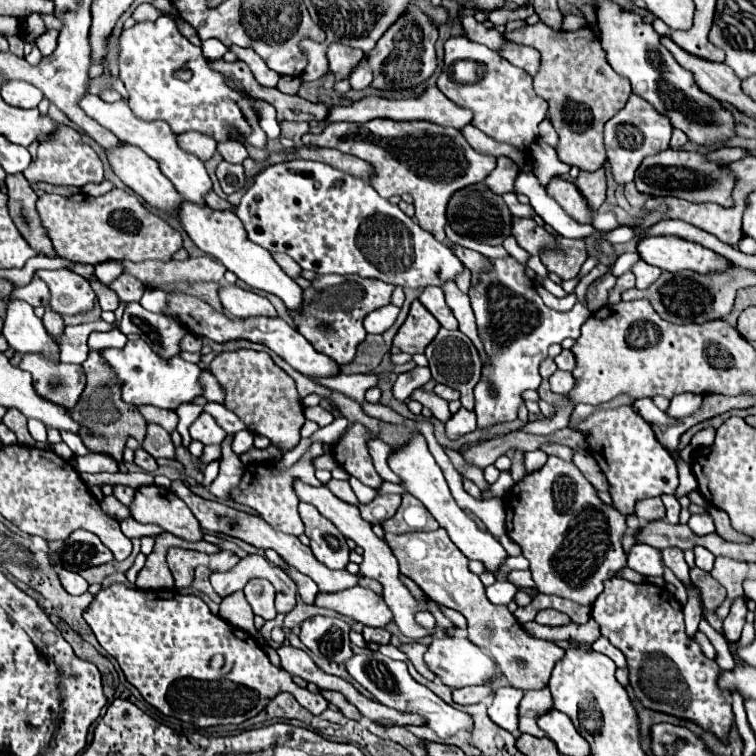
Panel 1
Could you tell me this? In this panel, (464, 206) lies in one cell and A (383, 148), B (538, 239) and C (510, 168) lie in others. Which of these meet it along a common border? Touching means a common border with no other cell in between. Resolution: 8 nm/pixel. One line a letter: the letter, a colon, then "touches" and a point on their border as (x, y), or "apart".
A: touches (456, 192)
B: touches (510, 225)
C: touches (491, 190)

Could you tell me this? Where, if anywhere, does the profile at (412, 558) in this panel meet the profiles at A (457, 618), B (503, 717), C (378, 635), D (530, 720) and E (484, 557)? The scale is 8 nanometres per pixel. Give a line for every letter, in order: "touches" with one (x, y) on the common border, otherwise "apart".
A: touches (457, 612)
B: touches (516, 688)
C: apart
D: touches (536, 689)
E: touches (453, 543)

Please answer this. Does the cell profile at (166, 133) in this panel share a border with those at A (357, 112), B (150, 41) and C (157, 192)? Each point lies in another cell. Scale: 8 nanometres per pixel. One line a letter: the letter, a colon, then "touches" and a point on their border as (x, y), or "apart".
A: apart
B: touches (149, 119)
C: touches (157, 166)

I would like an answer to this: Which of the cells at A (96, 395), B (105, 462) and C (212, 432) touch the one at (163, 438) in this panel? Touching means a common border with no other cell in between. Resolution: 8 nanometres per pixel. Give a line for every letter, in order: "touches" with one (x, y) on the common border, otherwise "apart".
A: touches (145, 433)
B: apart
C: apart

